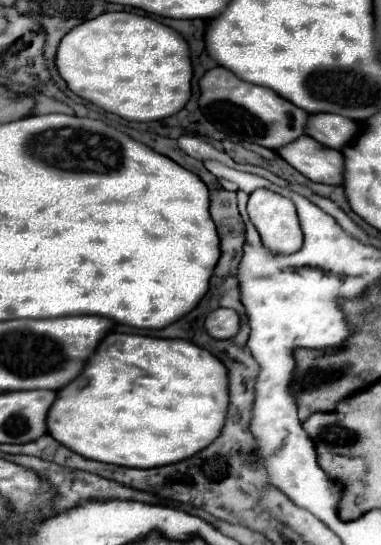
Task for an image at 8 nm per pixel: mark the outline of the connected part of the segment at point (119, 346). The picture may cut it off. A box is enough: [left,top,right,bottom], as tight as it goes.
[46,332,228,468]

